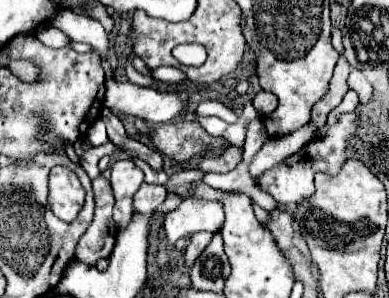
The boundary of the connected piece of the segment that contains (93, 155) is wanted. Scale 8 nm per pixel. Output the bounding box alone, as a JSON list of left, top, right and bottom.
[80,141,118,179]

